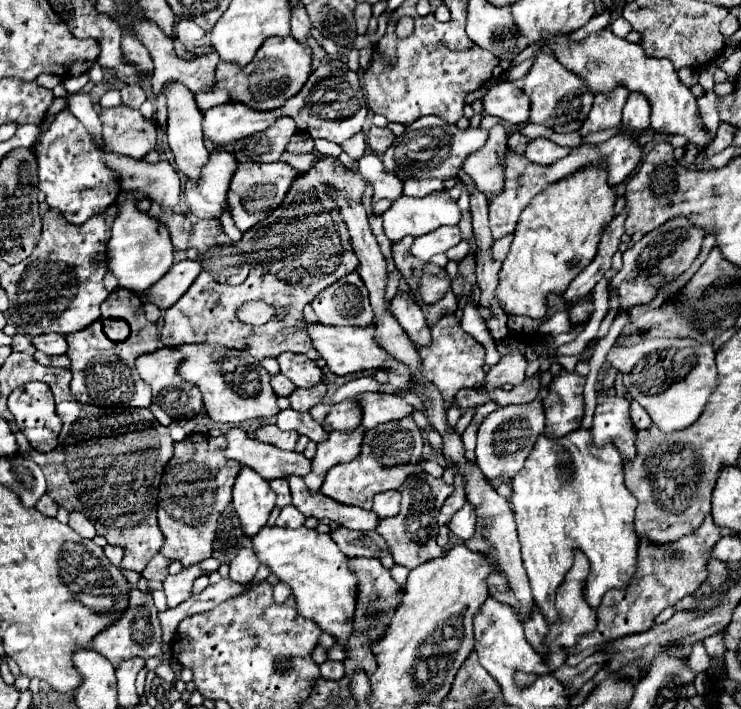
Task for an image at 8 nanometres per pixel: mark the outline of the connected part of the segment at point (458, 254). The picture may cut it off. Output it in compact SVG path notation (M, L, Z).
M466 240L458 242L456 246L452 246L452 248L446 252L446 256L448 256L450 260L454 260L454 262L462 262L466 254L468 254L468 242L466 242Z

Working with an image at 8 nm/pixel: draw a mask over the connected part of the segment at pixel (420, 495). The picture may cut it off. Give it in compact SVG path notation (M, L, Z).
M418 472L416 476L410 476L404 482L404 488L400 492L402 494L400 512L392 518L380 520L376 526L376 532L380 536L384 536L384 540L392 548L392 558L396 564L406 566L406 568L416 568L418 564L444 554L444 550L436 544L436 540L432 536L436 536L436 532L438 532L436 516L442 508L442 502L448 498L450 492L452 490L448 486L446 488L430 488L428 478L422 472Z

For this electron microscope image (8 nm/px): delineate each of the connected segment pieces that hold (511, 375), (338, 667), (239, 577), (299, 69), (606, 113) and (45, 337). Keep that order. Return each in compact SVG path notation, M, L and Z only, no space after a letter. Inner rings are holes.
M512 350L506 356L500 358L500 362L496 366L490 368L490 372L486 374L484 380L484 388L492 390L504 384L520 384L524 380L524 372L526 372L526 358L520 350Z
M326 660L324 664L320 664L320 676L326 680L340 680L344 676L344 664Z
M242 548L236 554L236 558L230 562L230 578L234 582L248 584L254 578L258 566L260 566L260 562L256 560L256 554L250 548Z
M290 36L286 38L268 38L258 48L256 56L246 66L238 66L234 62L218 62L216 66L216 84L212 90L228 90L230 100L242 102L248 108L254 110L276 110L280 104L284 104L288 98L296 96L304 82L308 80L312 68L312 50L310 46L296 44ZM250 72L250 74L246 74Z
M616 88L616 92L610 98L604 96L596 96L592 110L588 114L588 120L584 120L584 126L580 128L580 134L592 134L592 132L600 132L612 126L620 126L622 120L622 108L626 104L630 92L624 92L624 88Z
M40 334L40 336L34 336L32 338L32 344L42 350L44 354L48 356L54 356L54 354L64 354L66 352L66 340L64 336L60 334Z

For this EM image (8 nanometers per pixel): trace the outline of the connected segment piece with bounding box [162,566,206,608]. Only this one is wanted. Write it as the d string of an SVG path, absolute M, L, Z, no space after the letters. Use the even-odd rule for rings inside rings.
M188 566L182 568L180 574L170 574L164 582L162 582L162 590L166 592L168 598L168 606L174 608L180 602L184 602L188 596L192 596L192 582L200 576L206 574L204 570L200 570L198 566Z

